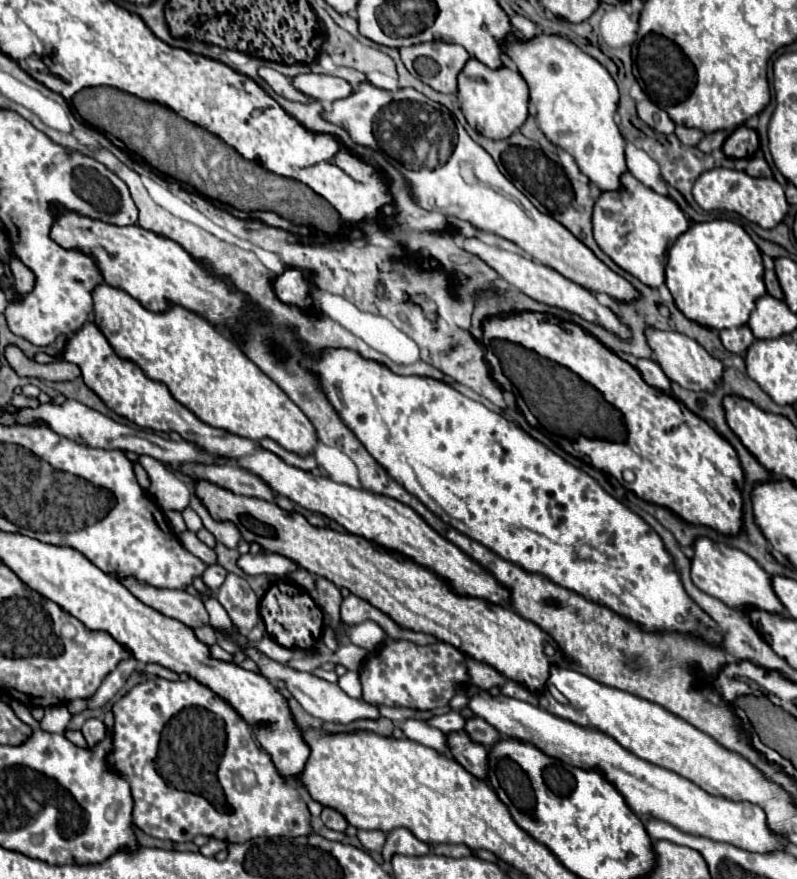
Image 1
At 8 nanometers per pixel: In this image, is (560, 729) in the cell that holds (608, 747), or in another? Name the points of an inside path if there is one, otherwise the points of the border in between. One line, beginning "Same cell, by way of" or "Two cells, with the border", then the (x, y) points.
Same cell, by way of (587, 748)

